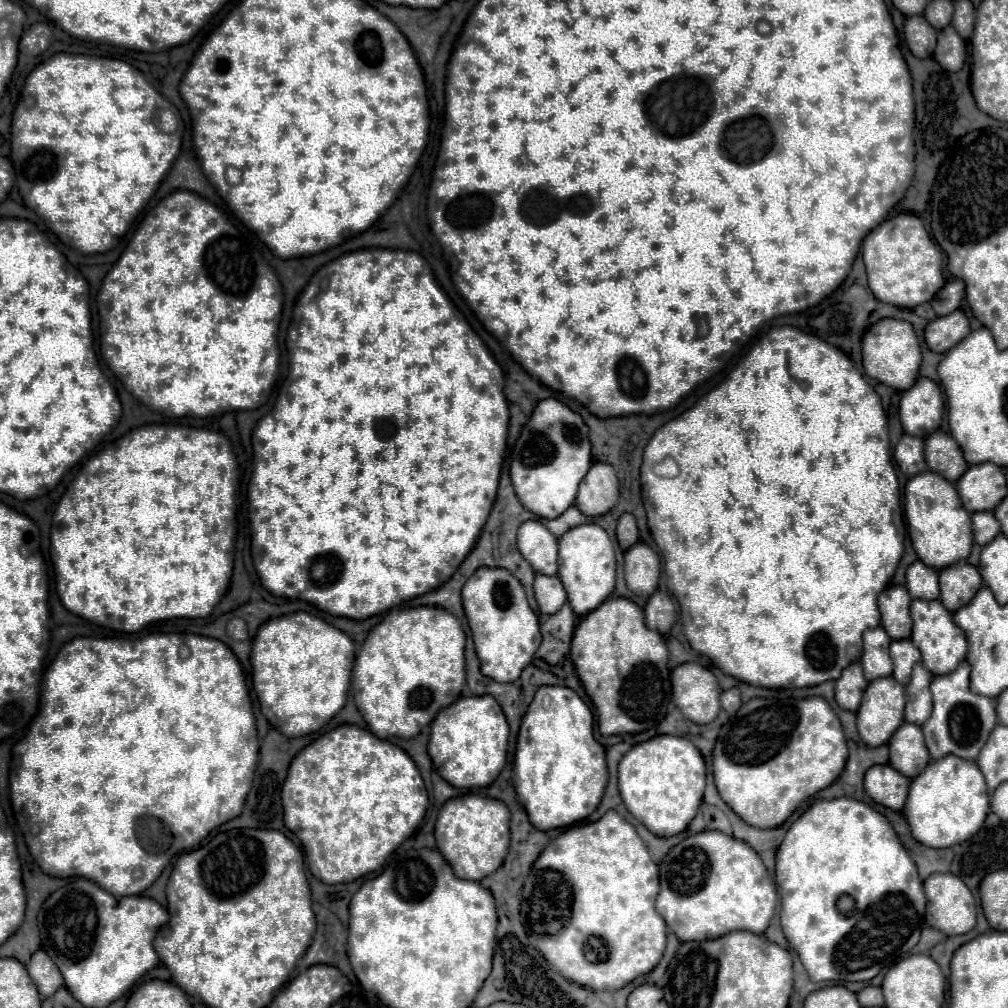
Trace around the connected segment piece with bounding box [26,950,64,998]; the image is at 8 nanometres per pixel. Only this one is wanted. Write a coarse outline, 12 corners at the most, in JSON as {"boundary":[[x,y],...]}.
{"boundary":[[44,950],[26,968],[42,998],[64,984]]}

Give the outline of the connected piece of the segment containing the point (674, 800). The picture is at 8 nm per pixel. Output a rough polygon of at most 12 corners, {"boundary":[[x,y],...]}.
{"boundary":[[688,738],[624,754],[618,788],[652,834],[688,828],[706,788]]}

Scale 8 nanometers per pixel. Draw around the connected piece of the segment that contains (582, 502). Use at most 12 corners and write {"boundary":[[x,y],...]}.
{"boundary":[[594,462],[580,482],[576,506],[586,516],[614,508],[616,470]]}

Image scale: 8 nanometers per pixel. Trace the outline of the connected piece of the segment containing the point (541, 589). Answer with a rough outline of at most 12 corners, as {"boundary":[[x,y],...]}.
{"boundary":[[536,574],[534,596],[542,614],[566,602],[558,576]]}

